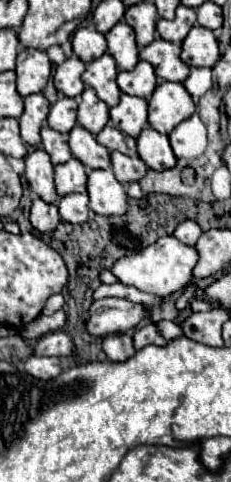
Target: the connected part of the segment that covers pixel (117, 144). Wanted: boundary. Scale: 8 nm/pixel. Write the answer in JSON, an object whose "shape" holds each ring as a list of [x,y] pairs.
{"shape":[[[107,124],[97,136],[97,142],[109,150],[117,150],[117,152],[123,152],[127,156],[135,156],[137,154],[137,144],[135,144],[135,138],[123,134],[121,130],[117,130],[115,126]]]}

